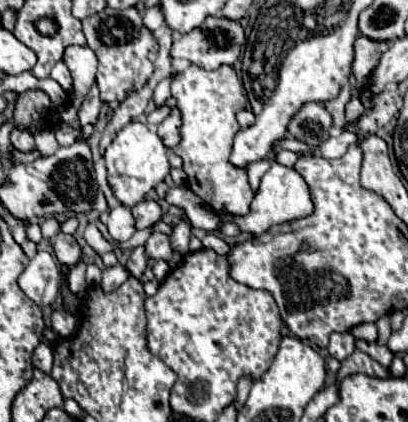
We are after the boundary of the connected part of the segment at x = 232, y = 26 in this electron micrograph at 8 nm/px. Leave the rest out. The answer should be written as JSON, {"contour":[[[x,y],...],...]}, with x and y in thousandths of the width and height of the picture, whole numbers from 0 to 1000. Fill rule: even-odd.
{"contour":[[[507,40],[493,64],[473,69],[444,88],[429,88],[419,130],[463,140],[468,149],[478,149],[498,164],[532,164],[542,154],[571,154],[586,140],[596,111],[600,111],[600,73],[586,50],[566,50],[556,40]]]}

